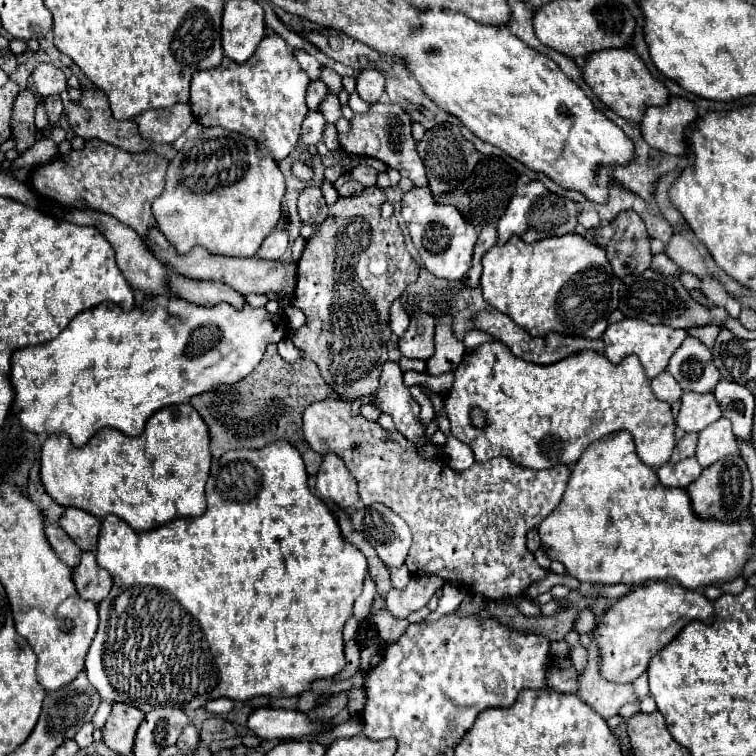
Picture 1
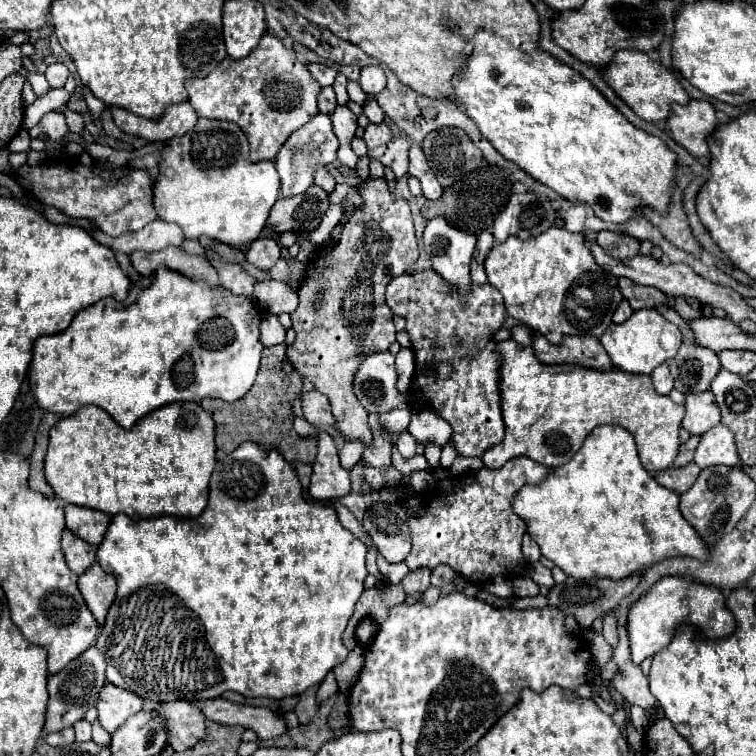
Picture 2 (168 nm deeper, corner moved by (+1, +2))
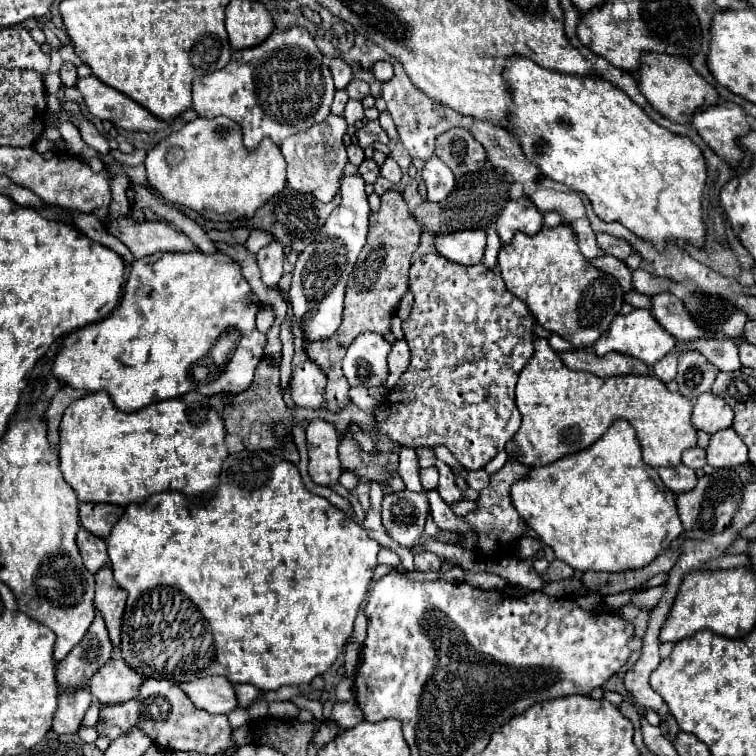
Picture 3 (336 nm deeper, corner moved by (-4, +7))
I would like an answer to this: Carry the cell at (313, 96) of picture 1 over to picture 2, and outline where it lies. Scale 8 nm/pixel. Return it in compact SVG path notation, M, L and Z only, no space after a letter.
M323 87L323 89L321 89L319 99L317 99L317 105L319 105L319 111L321 111L321 113L327 113L327 115L337 107L333 87Z

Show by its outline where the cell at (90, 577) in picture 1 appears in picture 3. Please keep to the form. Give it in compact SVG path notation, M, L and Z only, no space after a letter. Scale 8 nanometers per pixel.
M106 566L96 572L96 598L94 606L102 612L106 620L106 628L110 632L110 640L116 648L120 648L120 622L126 608L126 594L114 582L112 570Z

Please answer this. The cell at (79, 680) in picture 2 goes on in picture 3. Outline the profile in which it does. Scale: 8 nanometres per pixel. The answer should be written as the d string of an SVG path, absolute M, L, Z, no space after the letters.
M96 610L96 618L88 634L80 640L80 646L64 658L64 662L56 664L56 680L60 688L80 688L90 682L92 674L102 668L114 654L114 646L108 638L108 630L100 612Z

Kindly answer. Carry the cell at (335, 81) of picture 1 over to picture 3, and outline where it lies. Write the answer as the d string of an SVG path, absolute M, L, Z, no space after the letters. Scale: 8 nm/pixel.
M352 78L352 82L346 86L346 92L348 92L348 96L354 98L354 100L364 100L364 98L370 94L370 86L368 86L364 80Z

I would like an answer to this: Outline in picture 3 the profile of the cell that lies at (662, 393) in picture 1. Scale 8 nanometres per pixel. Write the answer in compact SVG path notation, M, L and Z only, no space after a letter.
M666 354L662 360L658 360L652 366L652 370L656 378L660 378L662 382L670 382L676 378L676 366L678 366L678 358L674 354Z

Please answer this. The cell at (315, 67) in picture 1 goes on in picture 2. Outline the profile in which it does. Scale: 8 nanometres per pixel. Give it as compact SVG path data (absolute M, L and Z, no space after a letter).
M307 63L307 69L309 69L311 77L313 77L315 81L319 81L321 87L333 85L335 75L337 75L337 71L335 71L333 67L327 67L327 65L323 65L323 63Z

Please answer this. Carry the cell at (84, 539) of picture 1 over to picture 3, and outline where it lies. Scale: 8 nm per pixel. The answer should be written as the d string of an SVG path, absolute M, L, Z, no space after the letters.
M80 504L80 524L100 538L110 536L112 526L120 520L122 514L124 506L116 504Z

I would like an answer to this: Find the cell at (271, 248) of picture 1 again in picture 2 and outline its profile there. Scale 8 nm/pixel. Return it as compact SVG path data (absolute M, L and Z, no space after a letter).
M261 237L261 239L257 239L255 243L249 245L249 249L245 253L247 261L253 263L255 267L263 269L263 271L269 271L277 263L279 255L281 255L279 253L279 245L277 245L277 241L273 237Z

